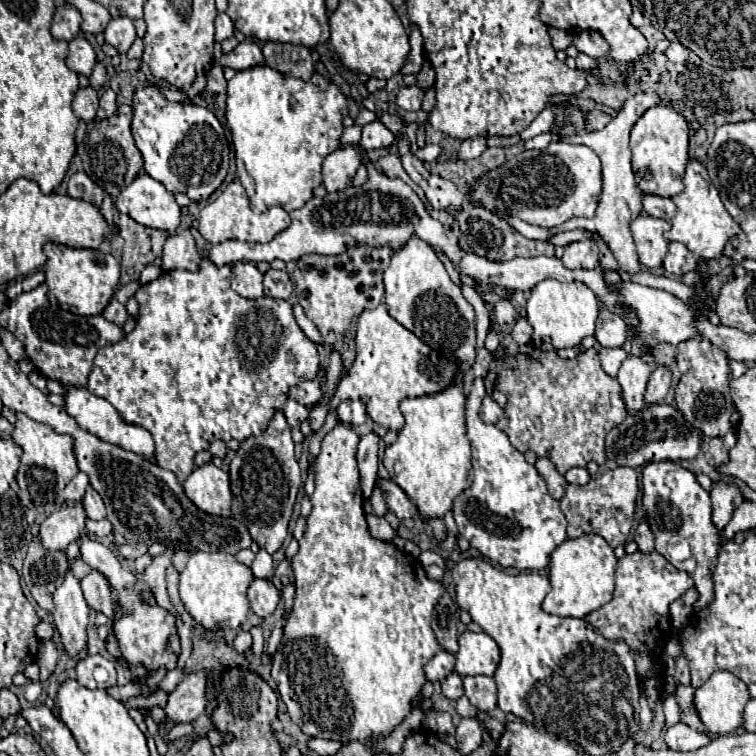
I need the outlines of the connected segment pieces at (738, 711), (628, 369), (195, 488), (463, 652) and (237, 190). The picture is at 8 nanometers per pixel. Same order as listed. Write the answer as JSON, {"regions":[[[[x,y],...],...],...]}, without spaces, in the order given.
{"regions":[[[[716,671],[694,693],[694,707],[706,731],[732,733],[742,725],[742,709],[750,699],[748,687],[730,671]]],[[[652,353],[648,355],[628,355],[616,375],[618,383],[622,385],[622,397],[628,407],[628,411],[640,411],[644,409],[642,395],[646,391],[646,383],[652,375],[652,371],[658,367],[658,361]]],[[[212,463],[196,467],[184,481],[186,497],[204,513],[228,517],[232,493],[228,487],[228,473]]],[[[464,631],[458,639],[458,645],[460,649],[456,653],[454,667],[458,675],[494,675],[500,661],[500,649],[492,637],[486,633]]],[[[232,181],[224,191],[222,195],[212,201],[210,205],[206,205],[202,211],[200,211],[200,225],[198,225],[198,231],[200,235],[210,241],[212,245],[218,245],[222,241],[228,241],[228,239],[236,239],[236,241],[250,241],[250,243],[266,243],[270,239],[274,239],[278,233],[282,233],[288,225],[290,225],[290,217],[288,213],[282,209],[282,207],[270,207],[266,213],[260,213],[256,215],[250,207],[248,207],[248,197],[246,197],[246,191],[244,187],[240,185],[240,181]]]]}

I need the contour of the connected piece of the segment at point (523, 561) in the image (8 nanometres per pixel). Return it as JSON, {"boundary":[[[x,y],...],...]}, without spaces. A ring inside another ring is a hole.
{"boundary":[[[476,379],[466,401],[466,427],[472,443],[474,481],[454,499],[454,519],[458,531],[468,539],[468,543],[492,563],[520,571],[540,571],[548,565],[548,555],[566,541],[566,517],[560,511],[560,501],[548,493],[542,475],[510,445],[508,435],[498,427],[480,421],[478,411],[484,395],[484,381]]]}

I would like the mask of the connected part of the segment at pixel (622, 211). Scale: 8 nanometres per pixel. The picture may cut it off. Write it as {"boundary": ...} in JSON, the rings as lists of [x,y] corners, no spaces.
{"boundary":[[[638,91],[634,93],[630,99],[624,101],[622,109],[618,111],[616,117],[612,117],[612,121],[602,129],[602,131],[594,131],[594,133],[584,133],[584,135],[572,135],[572,137],[560,135],[562,142],[568,143],[582,143],[590,149],[594,149],[598,155],[600,155],[600,161],[602,161],[602,175],[604,175],[604,187],[602,187],[602,197],[600,197],[600,205],[598,205],[598,211],[592,219],[570,219],[568,223],[556,227],[556,229],[544,229],[544,227],[534,227],[506,211],[498,211],[500,217],[504,217],[518,233],[522,233],[524,237],[528,239],[548,239],[548,235],[552,233],[558,233],[558,231],[566,231],[566,229],[588,229],[588,231],[596,231],[604,241],[606,245],[610,247],[610,251],[614,253],[614,257],[618,259],[618,263],[622,265],[622,269],[626,269],[628,273],[638,273],[640,271],[640,261],[638,261],[638,255],[636,255],[636,249],[634,249],[634,241],[632,241],[632,233],[630,233],[630,221],[636,219],[638,215],[642,215],[642,197],[644,193],[640,191],[640,187],[636,185],[636,179],[634,179],[634,173],[630,169],[630,149],[628,149],[628,137],[630,137],[630,129],[632,125],[640,119],[640,115],[652,107],[652,105],[658,105],[660,97],[656,91]]]}

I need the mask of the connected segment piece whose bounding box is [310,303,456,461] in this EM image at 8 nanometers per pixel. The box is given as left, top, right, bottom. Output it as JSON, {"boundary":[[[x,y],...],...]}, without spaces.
{"boundary":[[[380,303],[372,311],[362,311],[356,323],[356,337],[354,337],[356,359],[348,367],[346,375],[340,381],[340,387],[331,399],[330,410],[320,431],[314,433],[310,443],[310,461],[320,453],[322,437],[331,431],[337,424],[336,405],[344,399],[362,401],[366,405],[366,413],[372,417],[374,423],[382,427],[390,427],[390,431],[402,429],[402,413],[398,405],[406,397],[418,397],[442,391],[452,383],[456,365],[446,357],[440,357],[434,351],[434,359],[430,359],[432,349],[422,343],[416,335],[412,335],[406,327],[402,327],[396,319],[392,319],[386,311],[386,305]]]}

